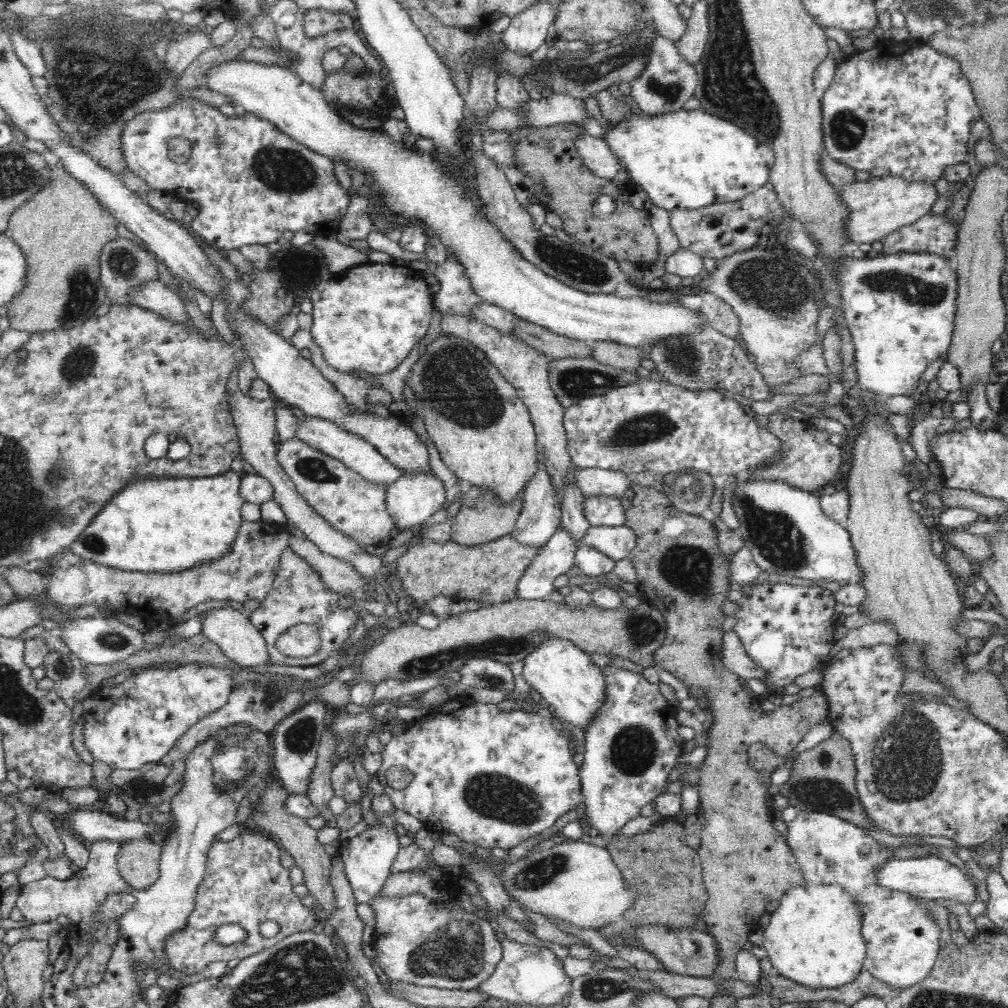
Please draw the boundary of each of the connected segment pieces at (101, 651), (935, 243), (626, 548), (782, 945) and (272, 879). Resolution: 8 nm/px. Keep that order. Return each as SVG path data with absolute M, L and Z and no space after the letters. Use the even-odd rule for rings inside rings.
M94 614L84 619L68 621L63 628L63 641L83 665L114 664L144 650L144 633L119 622L117 618L101 618Z
M945 215L923 216L920 220L899 228L885 236L882 252L930 252L940 256L948 256L955 248L958 227L954 227Z
M591 526L582 544L588 544L608 558L619 561L626 558L637 546L636 533L628 526Z
M835 883L795 885L771 915L763 945L780 975L810 988L838 988L856 980L867 952L856 894Z
M259 830L247 831L234 841L214 841L212 843L207 854L206 877L198 888L194 911L190 914L184 928L172 932L165 939L164 953L166 954L166 964L170 968L185 975L200 974L212 962L223 960L232 965L236 961L266 951L266 948L275 946L288 936L313 930L321 918L314 908L302 906L300 898L292 892L289 870L280 864L281 849L277 841ZM267 921L273 921L280 929L272 938L264 937L260 931L261 925ZM226 924L242 926L246 930L247 938L239 944L224 945L218 943L214 934L216 934L219 926Z

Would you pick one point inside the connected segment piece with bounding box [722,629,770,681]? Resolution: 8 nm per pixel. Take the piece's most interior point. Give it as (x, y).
(735, 657)

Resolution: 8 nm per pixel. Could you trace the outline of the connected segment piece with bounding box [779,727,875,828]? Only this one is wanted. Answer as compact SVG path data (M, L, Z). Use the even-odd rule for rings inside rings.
M833 727L830 738L798 755L789 779L780 786L779 792L788 798L789 806L796 810L830 813L862 828L875 827L870 826L868 817L862 811L855 785L856 775L855 754L850 741Z

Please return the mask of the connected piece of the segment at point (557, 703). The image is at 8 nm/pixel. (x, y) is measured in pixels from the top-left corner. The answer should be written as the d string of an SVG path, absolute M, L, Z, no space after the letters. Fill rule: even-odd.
M546 636L538 648L524 657L523 667L522 675L526 683L540 693L560 720L572 722L584 729L592 720L594 712L602 706L602 696L606 692L603 671L592 663L589 653L568 639Z

